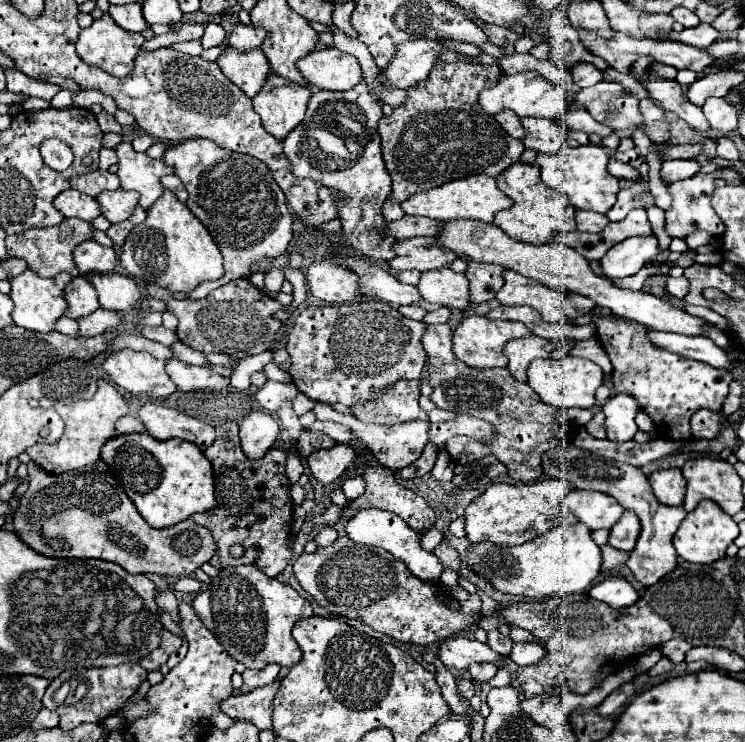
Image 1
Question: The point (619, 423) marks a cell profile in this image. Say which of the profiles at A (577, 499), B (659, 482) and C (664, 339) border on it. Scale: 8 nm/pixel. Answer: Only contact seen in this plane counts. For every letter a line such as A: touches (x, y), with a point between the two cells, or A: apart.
A: apart
B: apart
C: apart

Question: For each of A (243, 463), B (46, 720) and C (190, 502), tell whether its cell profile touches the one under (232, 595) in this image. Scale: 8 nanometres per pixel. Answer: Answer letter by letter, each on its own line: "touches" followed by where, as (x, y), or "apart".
A: touches (254, 567)
B: apart
C: apart

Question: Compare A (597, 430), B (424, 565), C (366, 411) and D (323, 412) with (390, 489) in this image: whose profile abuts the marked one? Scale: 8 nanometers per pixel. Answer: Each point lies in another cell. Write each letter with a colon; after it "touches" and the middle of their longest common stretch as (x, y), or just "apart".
A: apart
B: touches (389, 511)
C: apart
D: touches (386, 467)

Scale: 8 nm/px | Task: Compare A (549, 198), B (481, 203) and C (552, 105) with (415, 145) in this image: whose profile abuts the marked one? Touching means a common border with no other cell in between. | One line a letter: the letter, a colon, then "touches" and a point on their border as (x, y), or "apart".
A: touches (507, 167)
B: touches (441, 185)
C: touches (480, 92)

